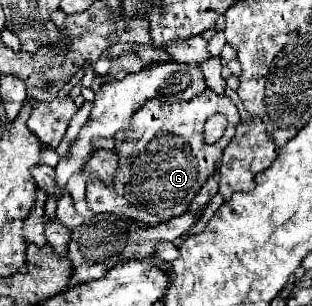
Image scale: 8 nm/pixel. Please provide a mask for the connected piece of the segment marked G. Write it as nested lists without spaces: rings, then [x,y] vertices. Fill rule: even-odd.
[[[209,88],[189,102],[169,104],[169,102],[161,102],[161,100],[155,100],[155,98],[149,100],[145,106],[141,106],[133,114],[129,128],[123,130],[123,134],[121,132],[115,134],[115,152],[117,152],[119,162],[117,162],[117,170],[113,174],[113,182],[105,184],[99,178],[89,178],[87,180],[89,210],[93,214],[99,214],[99,212],[119,214],[123,218],[143,222],[147,226],[157,226],[157,224],[163,224],[163,222],[167,222],[175,216],[185,214],[191,200],[197,196],[201,186],[213,174],[215,162],[221,160],[221,152],[229,144],[229,140],[233,138],[237,122],[239,122],[239,112],[237,112],[237,106],[233,104],[233,100],[229,96],[219,96]],[[213,114],[227,116],[227,130],[217,144],[209,146],[209,144],[203,142],[203,124]]]

